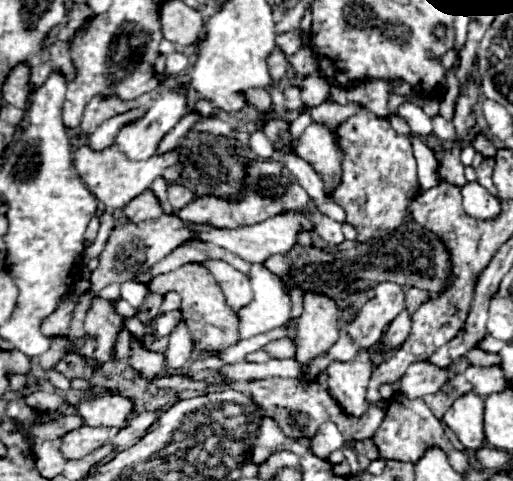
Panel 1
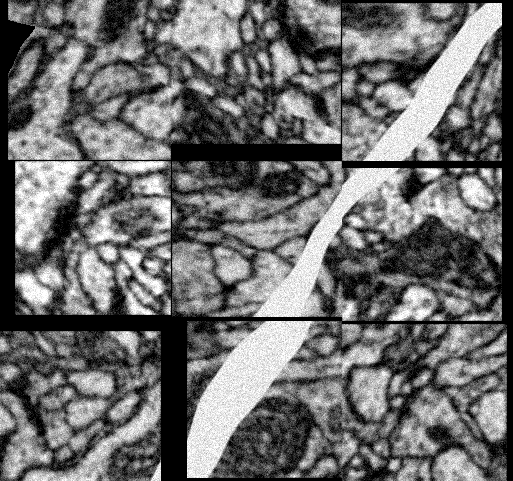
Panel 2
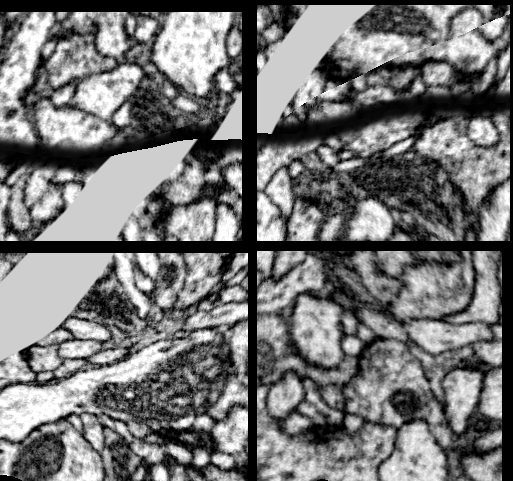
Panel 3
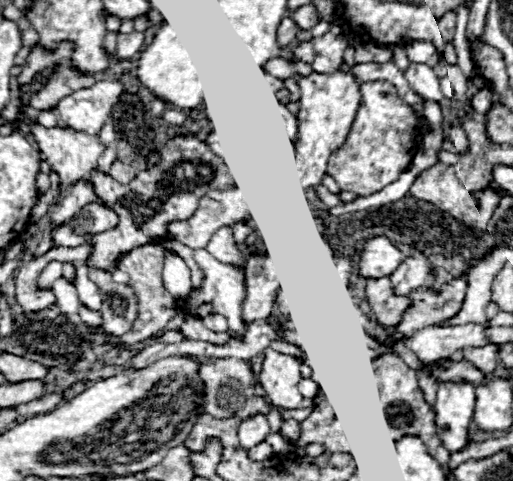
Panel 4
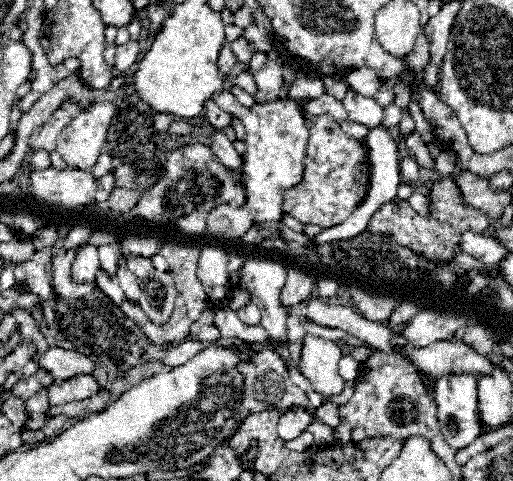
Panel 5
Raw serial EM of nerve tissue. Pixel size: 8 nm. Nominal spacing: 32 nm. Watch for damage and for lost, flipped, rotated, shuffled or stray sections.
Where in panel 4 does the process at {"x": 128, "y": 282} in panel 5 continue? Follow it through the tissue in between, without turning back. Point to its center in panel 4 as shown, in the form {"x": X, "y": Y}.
{"x": 90, "y": 295}

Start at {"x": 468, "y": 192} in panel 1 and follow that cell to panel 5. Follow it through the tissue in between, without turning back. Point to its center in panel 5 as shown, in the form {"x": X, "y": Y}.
{"x": 420, "y": 203}

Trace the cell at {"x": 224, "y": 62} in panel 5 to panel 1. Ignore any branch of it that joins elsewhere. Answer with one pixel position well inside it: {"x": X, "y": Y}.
{"x": 278, "y": 63}

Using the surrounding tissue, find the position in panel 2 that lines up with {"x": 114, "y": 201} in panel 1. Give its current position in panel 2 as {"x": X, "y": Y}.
{"x": 121, "y": 165}

